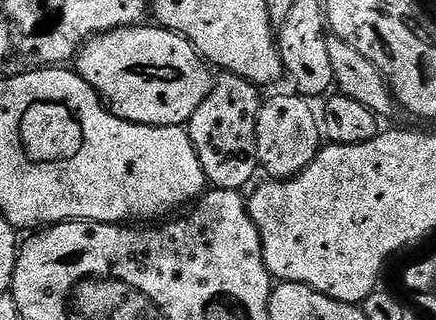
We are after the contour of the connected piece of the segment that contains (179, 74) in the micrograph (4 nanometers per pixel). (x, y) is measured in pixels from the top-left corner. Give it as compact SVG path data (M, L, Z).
M155 23L112 29L108 33L99 33L90 38L85 45L81 45L79 53L76 54L74 69L104 98L112 112L135 125L187 126L194 111L198 111L198 107L202 107L202 103L210 95L214 84L213 70L199 51L182 35L172 33L169 29L161 29Z

